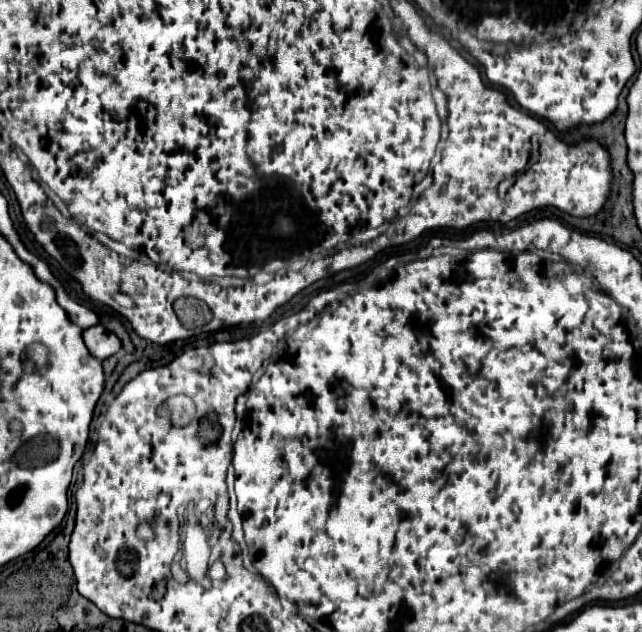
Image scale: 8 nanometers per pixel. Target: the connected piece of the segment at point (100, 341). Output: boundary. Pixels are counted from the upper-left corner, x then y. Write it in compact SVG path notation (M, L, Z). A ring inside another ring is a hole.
M102 325L84 329L82 339L84 339L84 343L86 343L90 355L96 357L98 361L104 361L106 357L114 355L114 353L120 351L120 347L122 347L120 339L118 339L114 333L106 331Z

